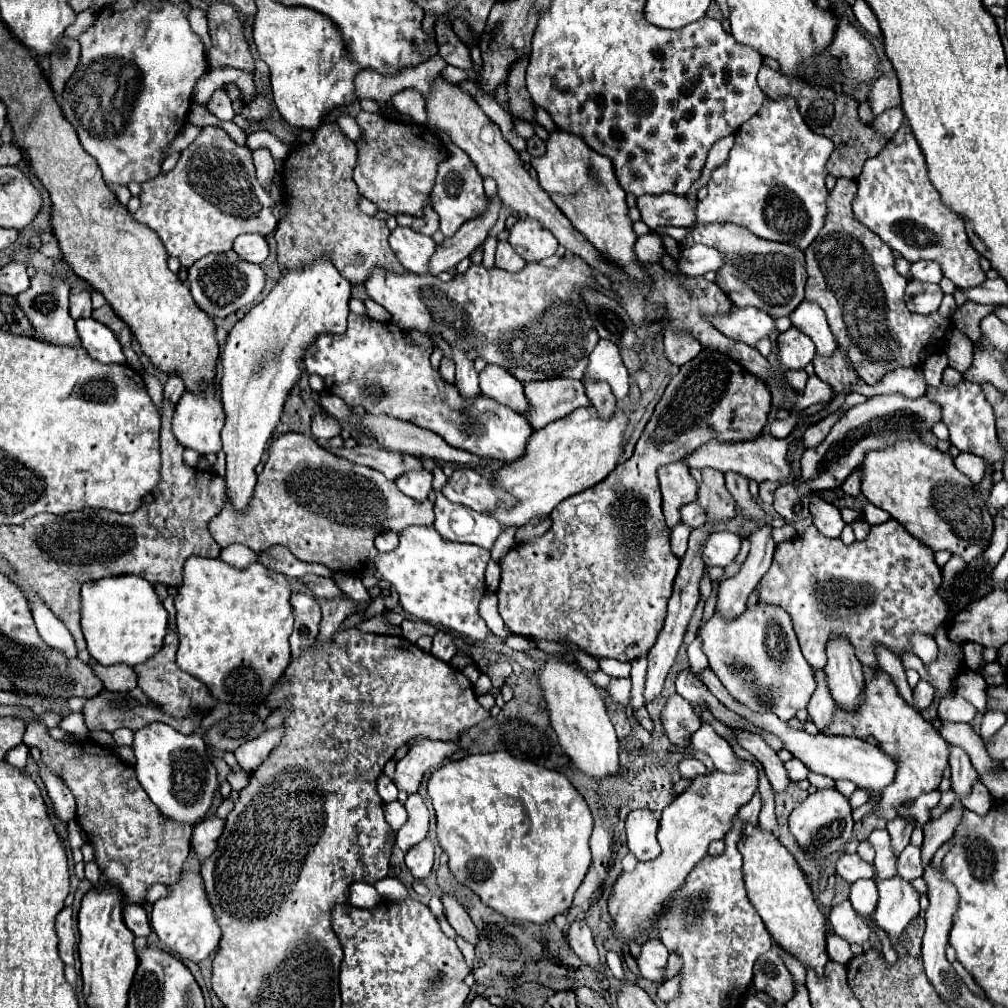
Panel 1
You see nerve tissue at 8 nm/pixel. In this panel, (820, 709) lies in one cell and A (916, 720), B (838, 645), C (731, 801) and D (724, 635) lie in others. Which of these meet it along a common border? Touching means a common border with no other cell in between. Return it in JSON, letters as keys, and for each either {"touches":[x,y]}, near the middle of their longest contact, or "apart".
{"A":{"touches":[831,719]},"B":{"touches":[829,687]},"C":"apart","D":{"touches":[815,688]}}

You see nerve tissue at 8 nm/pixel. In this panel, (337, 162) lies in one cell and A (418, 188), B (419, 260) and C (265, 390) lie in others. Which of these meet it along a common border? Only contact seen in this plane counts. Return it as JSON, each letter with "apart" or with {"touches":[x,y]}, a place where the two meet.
{"A":{"touches":[354,168]},"B":{"touches":[395,253]},"C":{"touches":[331,264]}}

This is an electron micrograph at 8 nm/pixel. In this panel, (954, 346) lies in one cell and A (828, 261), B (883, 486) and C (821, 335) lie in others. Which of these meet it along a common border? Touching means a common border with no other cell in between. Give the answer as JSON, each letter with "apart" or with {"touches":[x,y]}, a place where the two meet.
{"A":{"touches":[945,337]},"B":"apart","C":"apart"}

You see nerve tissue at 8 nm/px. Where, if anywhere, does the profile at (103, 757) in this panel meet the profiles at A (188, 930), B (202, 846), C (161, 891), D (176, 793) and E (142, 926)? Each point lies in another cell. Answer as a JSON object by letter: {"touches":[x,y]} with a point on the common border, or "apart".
{"A":{"touches":[175,881]},"B":{"touches":[191,835]},"C":{"touches":[151,885]},"D":{"touches":[155,803]},"E":{"touches":[134,902]}}

